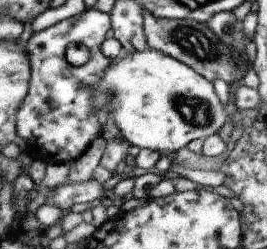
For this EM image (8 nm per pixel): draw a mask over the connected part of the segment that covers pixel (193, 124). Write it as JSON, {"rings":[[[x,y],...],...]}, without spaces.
{"rings":[[[152,47],[112,61],[94,92],[94,106],[98,112],[107,108],[132,144],[165,153],[178,152],[196,138],[205,141],[228,120],[226,104],[220,102],[214,82],[193,66]]]}

